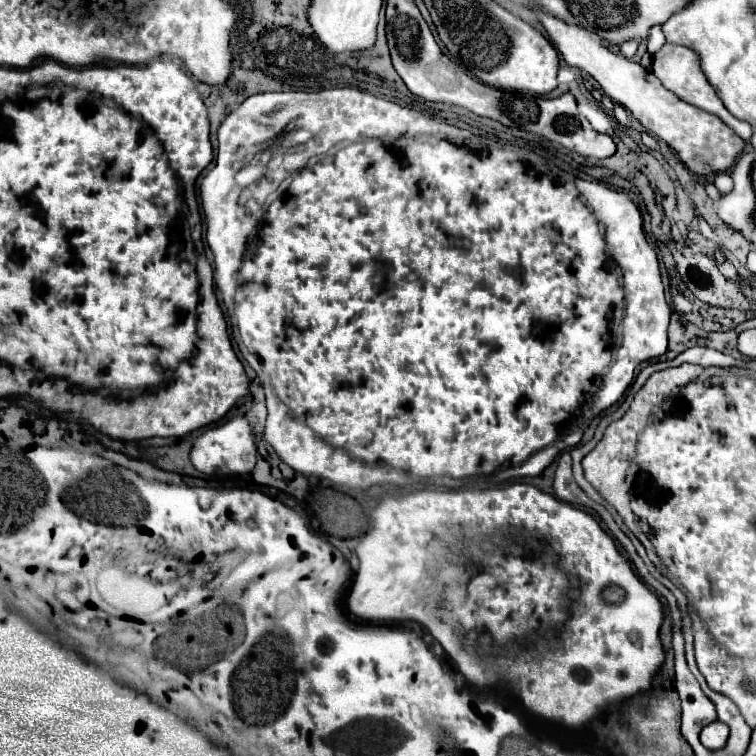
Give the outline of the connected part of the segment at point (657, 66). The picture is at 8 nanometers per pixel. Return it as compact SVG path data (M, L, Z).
M665 44L655 56L653 56L653 74L657 74L657 78L661 80L661 84L671 90L673 94L677 94L679 98L685 98L685 102L693 102L697 106L701 106L703 110L709 110L713 114L717 114L729 128L733 128L743 140L749 140L753 130L751 130L751 124L749 122L743 122L743 120L737 120L725 106L723 102L719 100L719 96L715 94L713 86L707 82L705 74L701 72L701 66L699 66L699 58L693 50L689 48L683 48L679 44Z

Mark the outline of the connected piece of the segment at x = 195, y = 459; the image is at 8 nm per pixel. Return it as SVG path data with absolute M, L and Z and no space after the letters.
M233 416L227 424L211 426L199 434L191 448L193 466L207 476L243 476L255 468L255 442L251 436L251 426L245 416Z

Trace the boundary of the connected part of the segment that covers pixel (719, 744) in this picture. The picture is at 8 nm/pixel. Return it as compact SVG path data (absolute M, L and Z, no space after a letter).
M715 720L711 724L707 724L703 730L701 730L701 744L709 750L719 750L725 746L729 738L729 726L725 726L723 722Z

